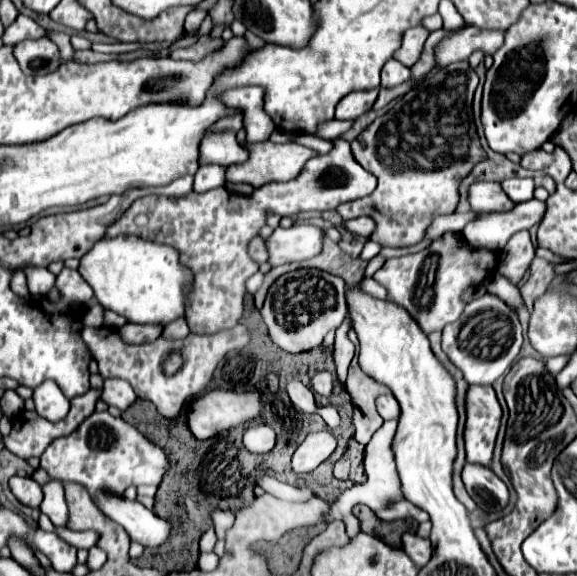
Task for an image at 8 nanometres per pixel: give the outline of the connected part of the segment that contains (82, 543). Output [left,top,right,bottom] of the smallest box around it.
[63,535,97,549]

